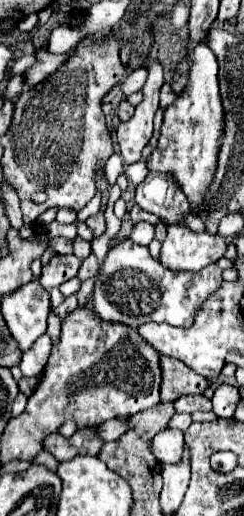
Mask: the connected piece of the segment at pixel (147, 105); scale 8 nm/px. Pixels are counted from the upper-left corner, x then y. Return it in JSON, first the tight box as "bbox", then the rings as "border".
{"bbox":[116,62,165,165],"border":[[[154,62],[147,69],[148,77],[143,87],[141,105],[135,107],[129,121],[119,123],[116,129],[121,157],[127,165],[141,161],[141,151],[153,135],[153,115],[159,109],[160,88],[165,82],[164,69],[160,63]]]}

